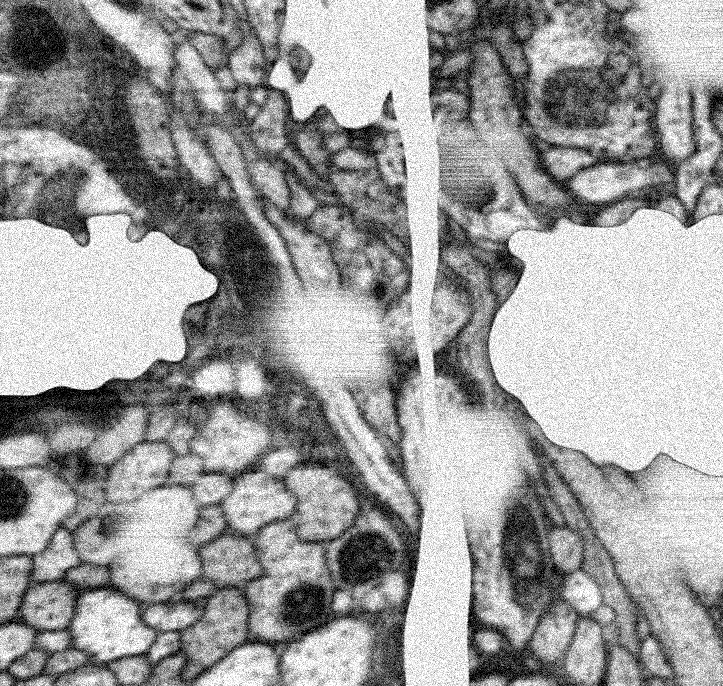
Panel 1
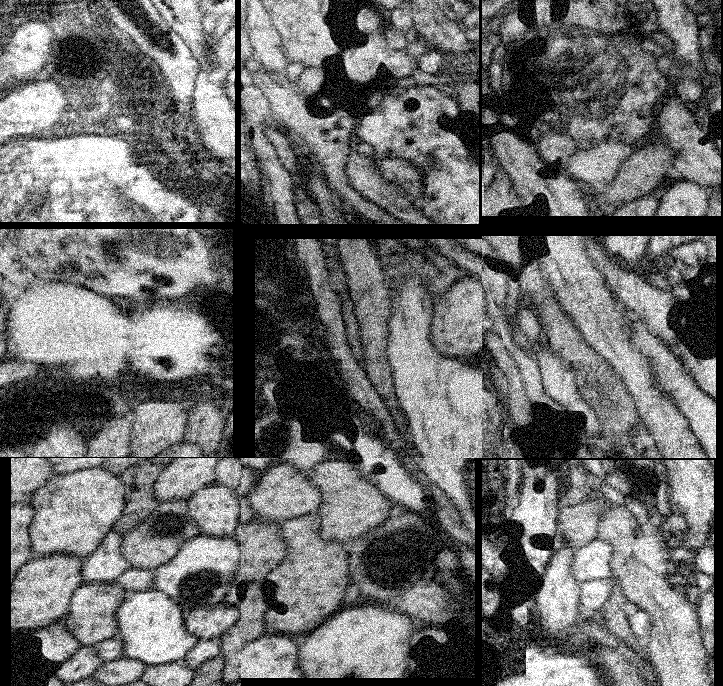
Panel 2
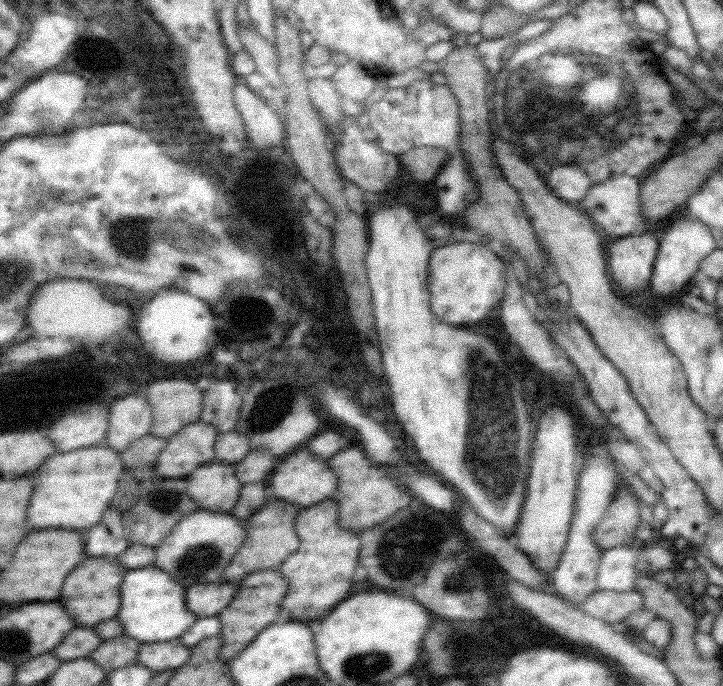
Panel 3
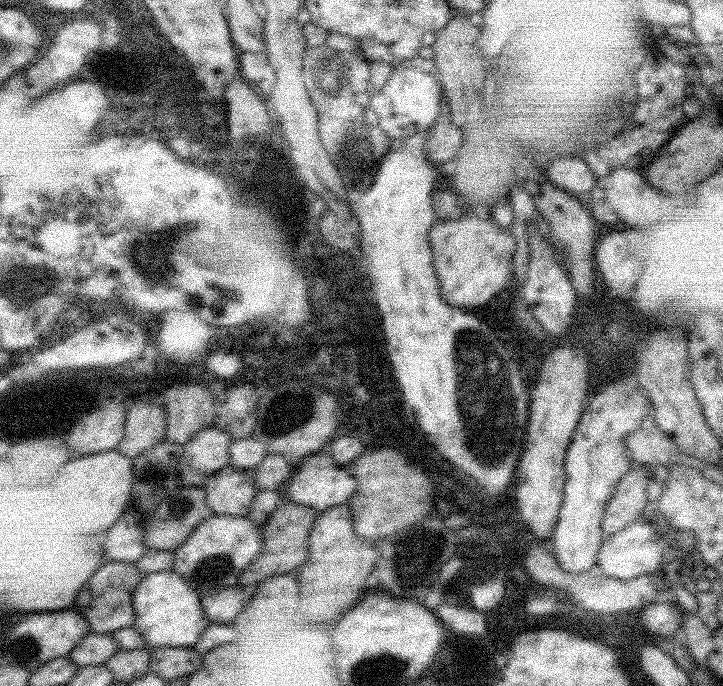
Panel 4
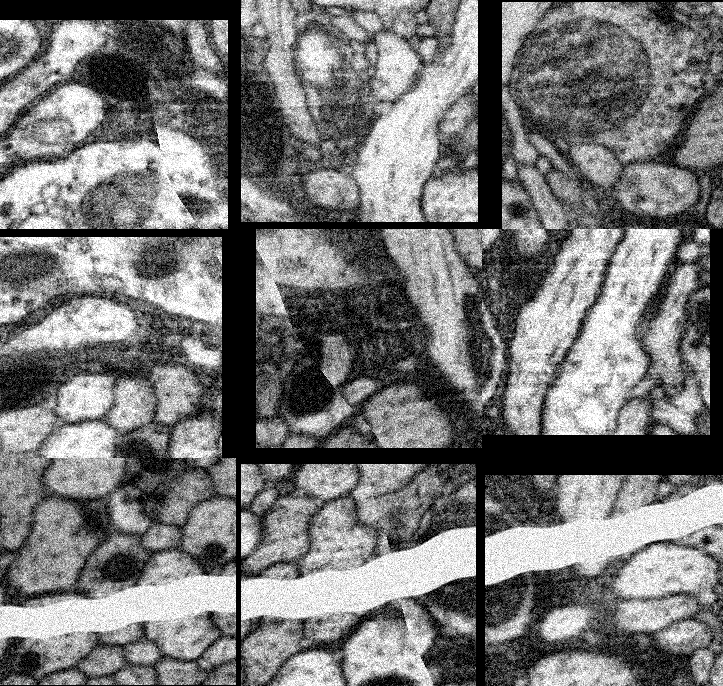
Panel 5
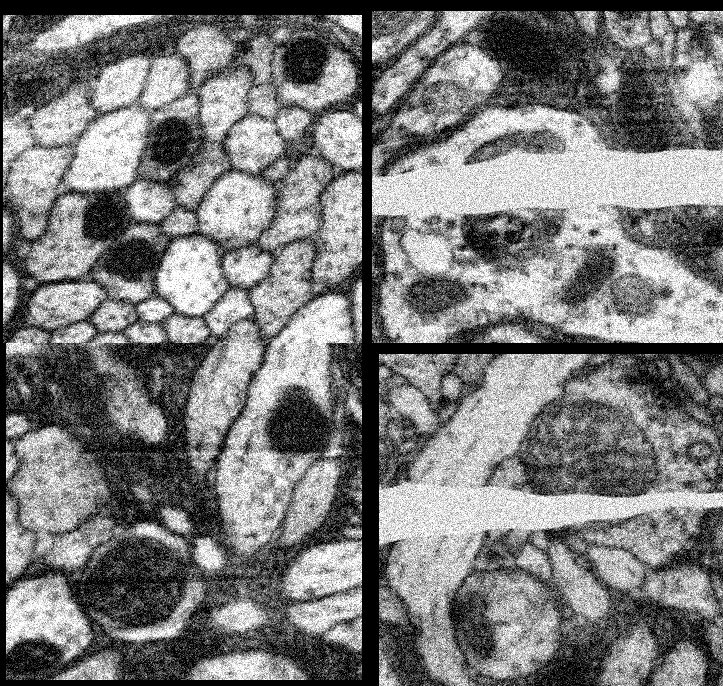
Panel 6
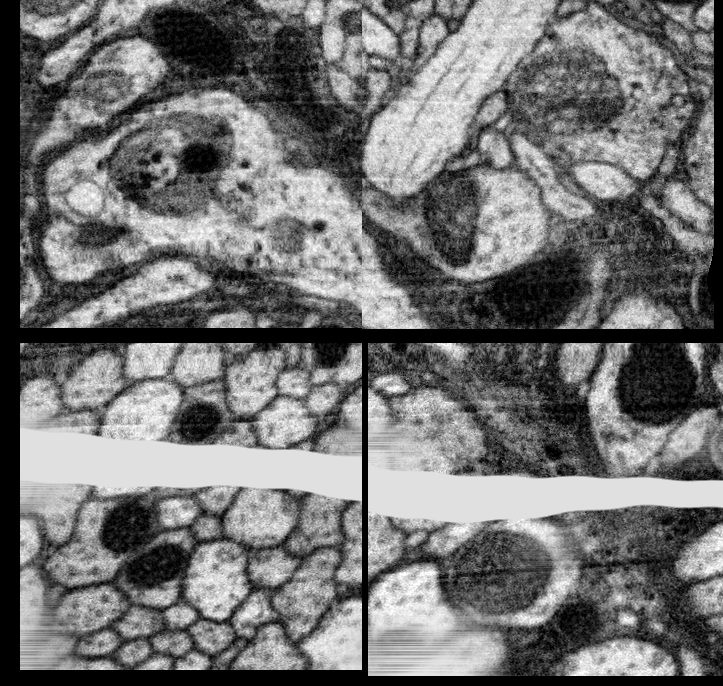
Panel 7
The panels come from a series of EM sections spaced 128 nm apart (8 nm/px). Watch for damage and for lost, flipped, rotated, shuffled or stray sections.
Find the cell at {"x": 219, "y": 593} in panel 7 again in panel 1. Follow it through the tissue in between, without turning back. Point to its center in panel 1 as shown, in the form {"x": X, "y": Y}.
{"x": 108, "y": 625}

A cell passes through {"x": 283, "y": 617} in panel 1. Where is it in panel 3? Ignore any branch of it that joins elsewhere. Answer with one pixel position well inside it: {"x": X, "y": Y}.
{"x": 321, "y": 575}

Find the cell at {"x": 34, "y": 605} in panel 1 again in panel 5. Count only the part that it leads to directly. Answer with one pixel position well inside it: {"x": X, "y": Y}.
{"x": 112, "y": 580}

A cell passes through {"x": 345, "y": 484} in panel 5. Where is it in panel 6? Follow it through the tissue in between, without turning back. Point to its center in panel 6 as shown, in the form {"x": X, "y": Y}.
{"x": 346, "y": 140}

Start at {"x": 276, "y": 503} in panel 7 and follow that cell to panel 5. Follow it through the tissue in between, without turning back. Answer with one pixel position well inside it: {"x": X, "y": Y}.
{"x": 223, "y": 528}

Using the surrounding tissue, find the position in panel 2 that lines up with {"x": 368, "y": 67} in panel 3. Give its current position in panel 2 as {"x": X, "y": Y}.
{"x": 367, "y": 77}

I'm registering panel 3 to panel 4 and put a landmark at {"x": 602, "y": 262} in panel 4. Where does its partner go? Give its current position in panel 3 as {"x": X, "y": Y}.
{"x": 607, "y": 274}

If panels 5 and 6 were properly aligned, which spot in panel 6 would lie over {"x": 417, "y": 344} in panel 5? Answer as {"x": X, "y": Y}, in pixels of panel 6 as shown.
{"x": 58, "y": 396}

